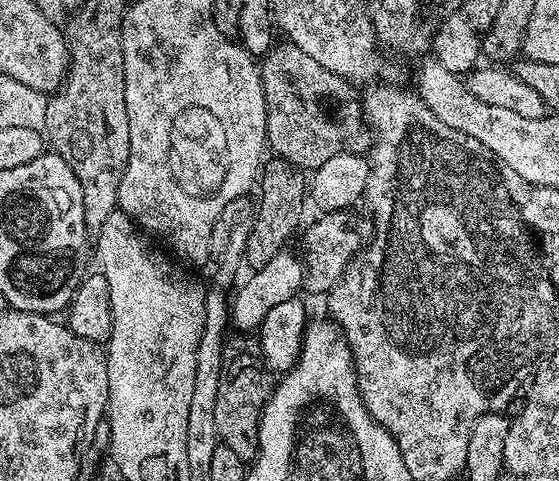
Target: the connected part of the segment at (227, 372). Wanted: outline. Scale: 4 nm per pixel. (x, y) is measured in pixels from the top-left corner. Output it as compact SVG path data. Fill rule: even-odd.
M236 336L227 343L227 362L223 374L220 375L218 400L214 400L214 421L218 424L218 436L226 448L231 448L246 464L255 459L260 448L260 418L264 415L266 404L274 393L274 375L260 355L260 343L252 336Z

